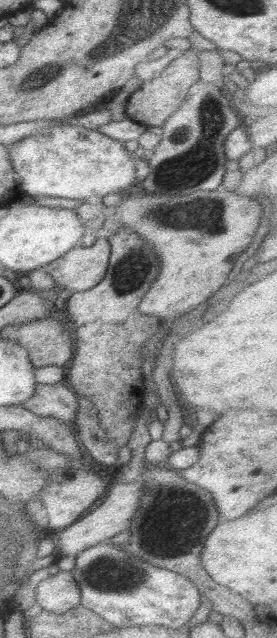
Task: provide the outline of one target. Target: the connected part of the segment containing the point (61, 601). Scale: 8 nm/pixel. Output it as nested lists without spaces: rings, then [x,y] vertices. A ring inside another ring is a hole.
[[[59,571],[38,585],[36,598],[44,612],[62,614],[80,605],[80,587],[72,573]]]

